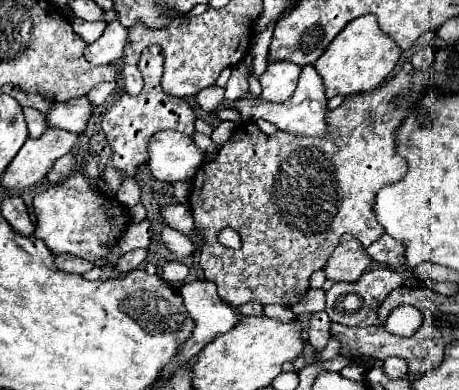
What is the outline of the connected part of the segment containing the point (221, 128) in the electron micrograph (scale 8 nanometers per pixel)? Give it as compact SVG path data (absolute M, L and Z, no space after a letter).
M221 122L221 124L213 130L211 140L213 140L213 144L215 144L217 150L219 150L219 148L221 148L229 138L231 138L233 130L235 130L235 124L233 124L233 122Z

